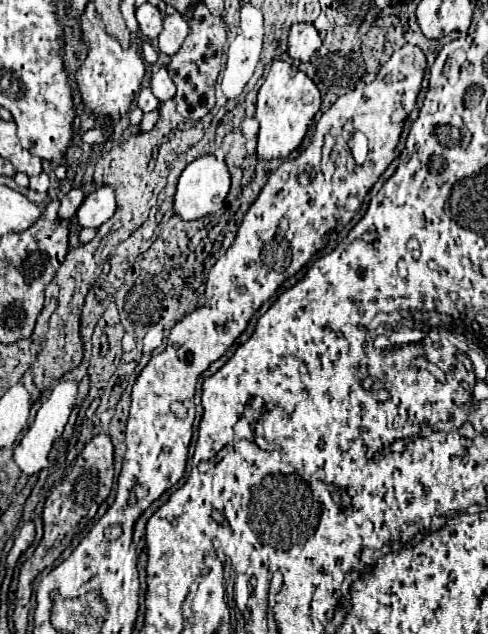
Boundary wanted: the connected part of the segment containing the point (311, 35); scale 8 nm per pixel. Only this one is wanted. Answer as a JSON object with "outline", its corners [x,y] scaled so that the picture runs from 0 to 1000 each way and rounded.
{"outline":[[[609,36],[592,52],[592,90],[609,96],[633,96],[633,90],[658,74],[654,49],[637,36]]]}

